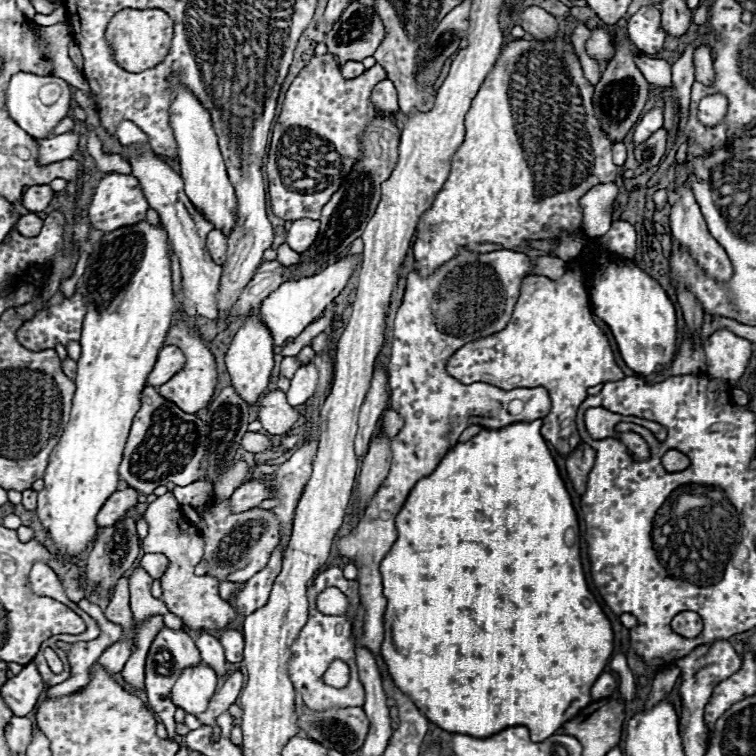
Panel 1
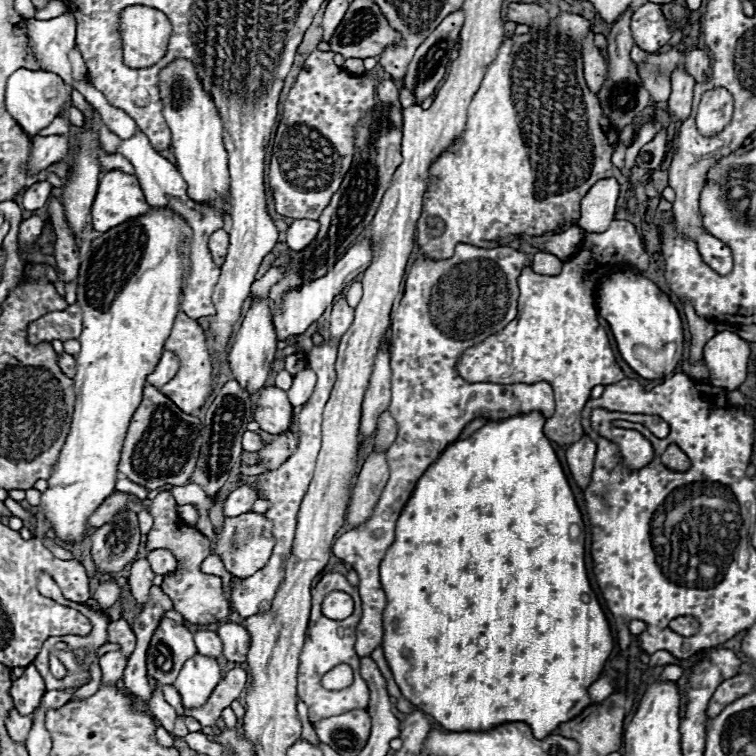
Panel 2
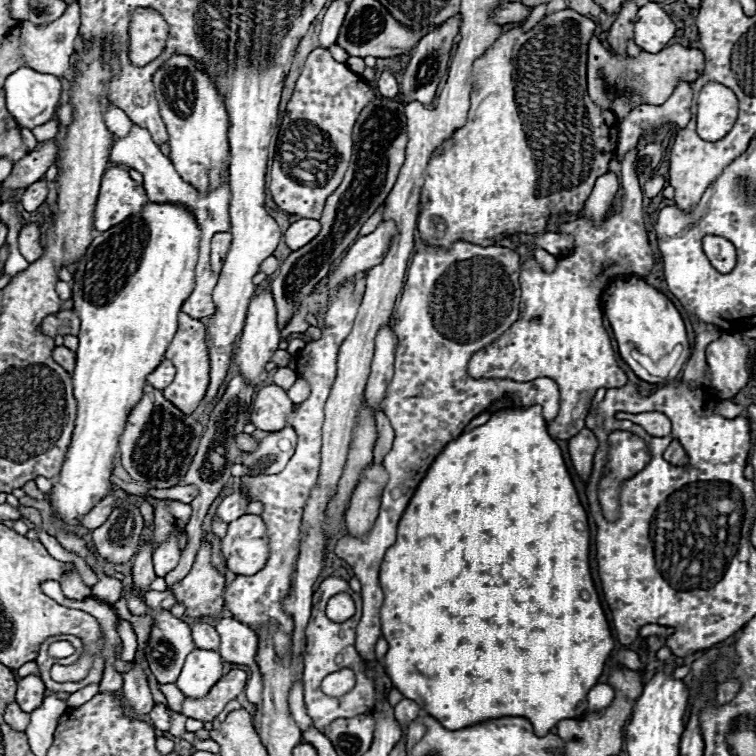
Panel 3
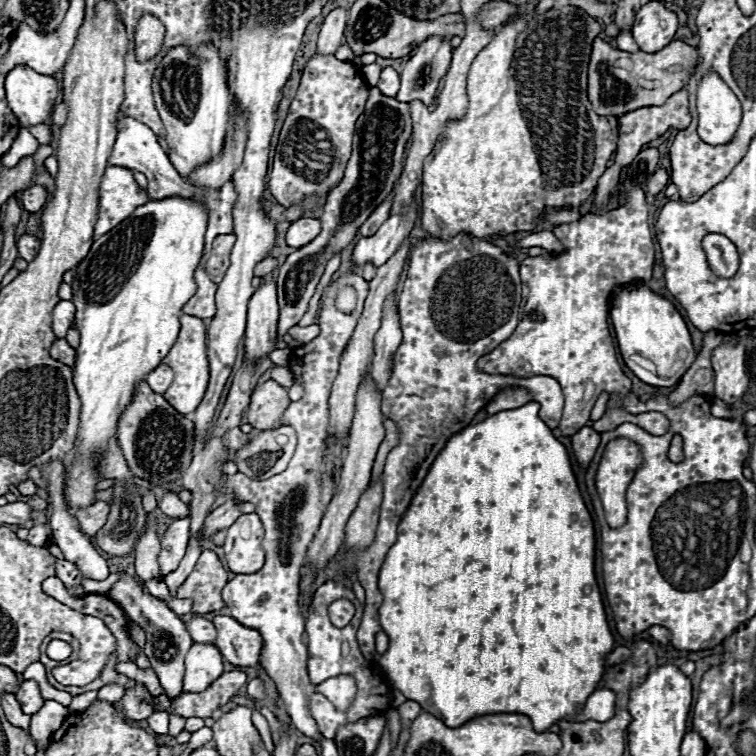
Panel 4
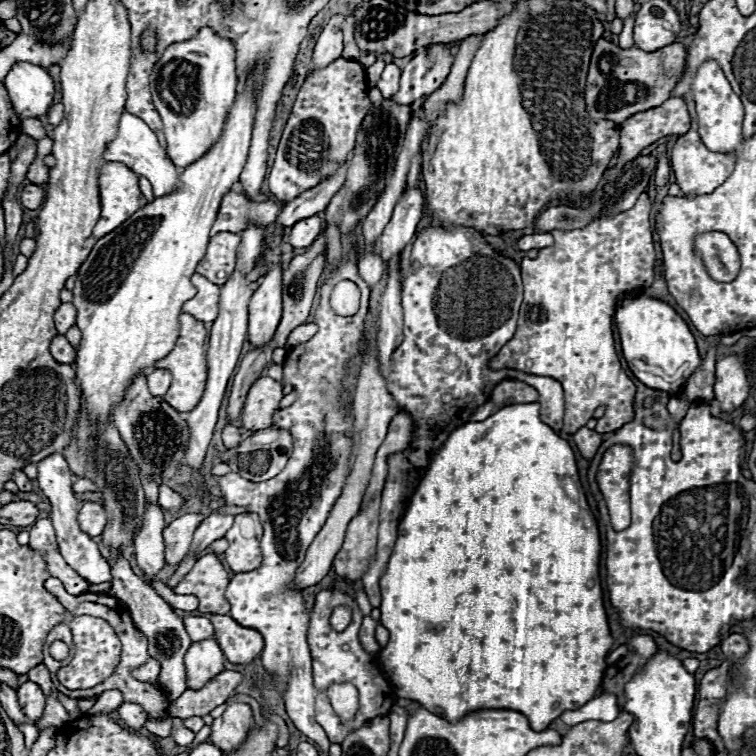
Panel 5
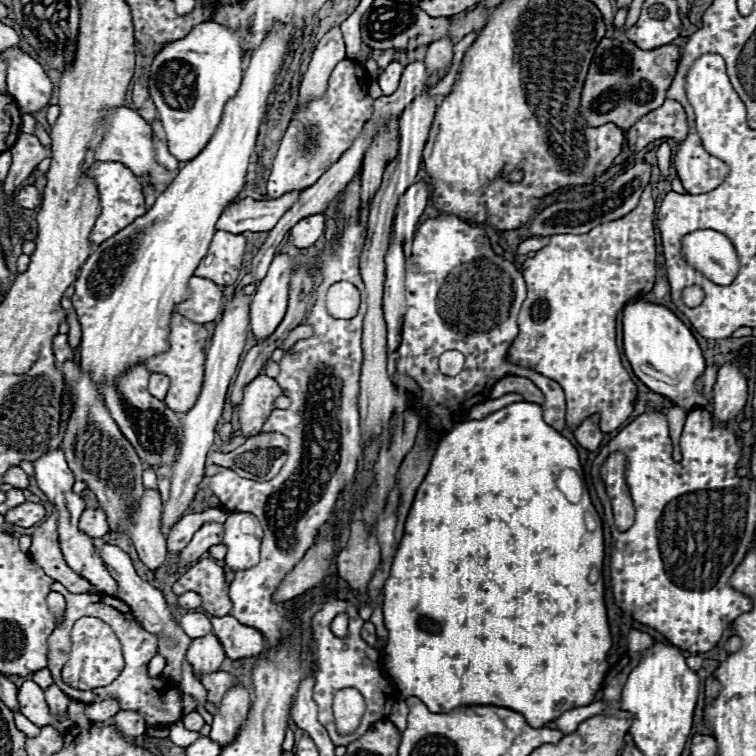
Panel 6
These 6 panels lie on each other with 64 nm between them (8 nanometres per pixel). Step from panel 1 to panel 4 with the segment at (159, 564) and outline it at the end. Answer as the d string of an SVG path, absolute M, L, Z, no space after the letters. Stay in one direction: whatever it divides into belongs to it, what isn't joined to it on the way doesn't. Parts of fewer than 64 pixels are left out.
M190 516L178 518L166 528L166 532L162 534L162 550L158 556L162 576L176 570L180 558L186 552L188 540L190 540Z

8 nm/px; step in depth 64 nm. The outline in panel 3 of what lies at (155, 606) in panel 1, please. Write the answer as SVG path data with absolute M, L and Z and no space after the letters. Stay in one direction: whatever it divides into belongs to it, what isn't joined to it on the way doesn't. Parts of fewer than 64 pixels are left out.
M142 542L136 556L134 556L134 568L132 568L132 578L134 578L134 588L144 594L150 586L150 582L156 578L154 574L154 564L152 564L152 552L154 544L152 542Z

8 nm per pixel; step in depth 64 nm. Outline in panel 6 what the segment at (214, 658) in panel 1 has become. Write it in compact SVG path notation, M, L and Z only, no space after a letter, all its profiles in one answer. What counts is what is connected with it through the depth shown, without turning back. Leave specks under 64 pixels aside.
M186 612L180 618L180 626L184 628L184 632L190 638L200 638L200 636L206 636L212 632L210 618L206 614L200 614L200 612Z

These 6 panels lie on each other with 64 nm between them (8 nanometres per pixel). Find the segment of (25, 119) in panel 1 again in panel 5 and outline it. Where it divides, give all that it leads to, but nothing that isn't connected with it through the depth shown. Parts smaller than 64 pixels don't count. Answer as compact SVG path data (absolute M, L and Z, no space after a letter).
M32 62L12 64L4 86L10 94L16 114L22 120L46 114L54 98L54 80L42 66Z

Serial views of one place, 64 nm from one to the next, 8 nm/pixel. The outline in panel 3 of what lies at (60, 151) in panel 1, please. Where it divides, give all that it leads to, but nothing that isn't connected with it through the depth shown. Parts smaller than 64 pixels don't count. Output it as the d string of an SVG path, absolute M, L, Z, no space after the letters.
M56 140L38 144L38 148L30 154L26 154L24 158L20 158L14 164L12 174L2 182L4 190L20 190L20 188L28 188L34 182L44 178L44 172L48 170L48 166L56 160L58 154L58 144Z

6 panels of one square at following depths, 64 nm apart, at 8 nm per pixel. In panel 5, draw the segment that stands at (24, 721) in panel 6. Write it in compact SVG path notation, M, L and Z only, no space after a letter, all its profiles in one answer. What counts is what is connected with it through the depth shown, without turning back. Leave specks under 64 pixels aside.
M30 722L30 724L18 724L18 728L24 732L24 736L26 736L26 748L30 750L30 746L36 742L36 738L38 738L38 728Z

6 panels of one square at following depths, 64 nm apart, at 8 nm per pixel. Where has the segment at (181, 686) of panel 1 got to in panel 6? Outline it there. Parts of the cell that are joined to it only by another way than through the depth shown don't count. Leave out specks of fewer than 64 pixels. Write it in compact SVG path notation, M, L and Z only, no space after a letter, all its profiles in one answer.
M206 634L202 638L196 638L186 654L188 662L194 668L194 674L210 674L210 672L218 672L222 660L226 658L224 648L220 644L220 640L216 638L216 634Z

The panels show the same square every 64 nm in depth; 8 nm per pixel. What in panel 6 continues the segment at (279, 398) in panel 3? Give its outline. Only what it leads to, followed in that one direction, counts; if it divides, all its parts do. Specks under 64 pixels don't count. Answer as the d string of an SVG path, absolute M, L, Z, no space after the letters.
M260 374L256 376L246 388L244 398L238 406L240 416L240 436L250 438L262 430L262 424L270 410L274 408L274 400L282 394L282 388L276 384L274 378Z

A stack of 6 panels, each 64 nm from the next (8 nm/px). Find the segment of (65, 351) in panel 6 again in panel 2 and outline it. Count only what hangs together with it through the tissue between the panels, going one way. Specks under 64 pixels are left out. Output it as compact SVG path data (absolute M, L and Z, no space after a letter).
M64 352L64 354L58 354L58 366L62 368L62 372L70 378L74 378L74 356Z

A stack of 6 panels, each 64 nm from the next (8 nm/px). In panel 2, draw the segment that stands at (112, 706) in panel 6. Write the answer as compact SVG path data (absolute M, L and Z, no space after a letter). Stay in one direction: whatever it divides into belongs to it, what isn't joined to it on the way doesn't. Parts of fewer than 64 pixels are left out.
M106 652L100 656L100 668L102 668L102 684L116 686L118 680L122 680L122 672L126 668L126 658L122 652Z

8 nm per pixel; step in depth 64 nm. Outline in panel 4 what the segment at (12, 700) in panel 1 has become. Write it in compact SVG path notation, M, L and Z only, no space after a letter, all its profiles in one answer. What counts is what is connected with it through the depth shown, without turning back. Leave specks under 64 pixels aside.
M24 680L20 684L20 690L16 692L18 702L22 704L24 714L36 714L36 710L40 710L40 706L44 706L44 698L40 696L40 688L34 680Z

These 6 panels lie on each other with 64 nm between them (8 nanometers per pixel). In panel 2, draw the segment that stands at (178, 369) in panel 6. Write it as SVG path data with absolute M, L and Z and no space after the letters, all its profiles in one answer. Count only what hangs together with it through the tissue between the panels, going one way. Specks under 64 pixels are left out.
M178 312L172 334L166 340L164 348L172 350L176 354L176 358L180 360L180 370L168 384L164 384L160 388L160 392L164 396L168 396L182 412L192 414L194 410L198 410L208 400L208 396L212 392L212 356L206 348L206 338L204 338L202 326L196 320L188 318L184 312Z

